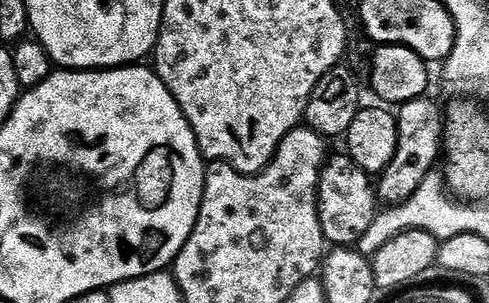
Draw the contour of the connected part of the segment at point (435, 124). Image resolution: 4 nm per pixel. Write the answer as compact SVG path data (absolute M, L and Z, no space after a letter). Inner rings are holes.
M423 95L399 106L396 118L397 151L384 172L379 174L378 184L375 186L376 196L385 206L400 205L410 199L428 173L437 168L436 160L441 160L445 114L442 112L442 105L440 109L439 103L431 101L429 97Z

